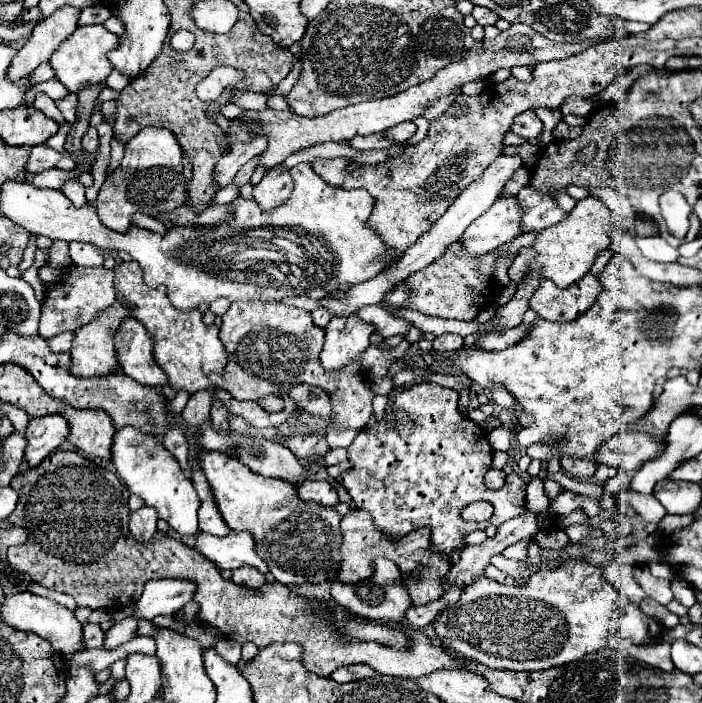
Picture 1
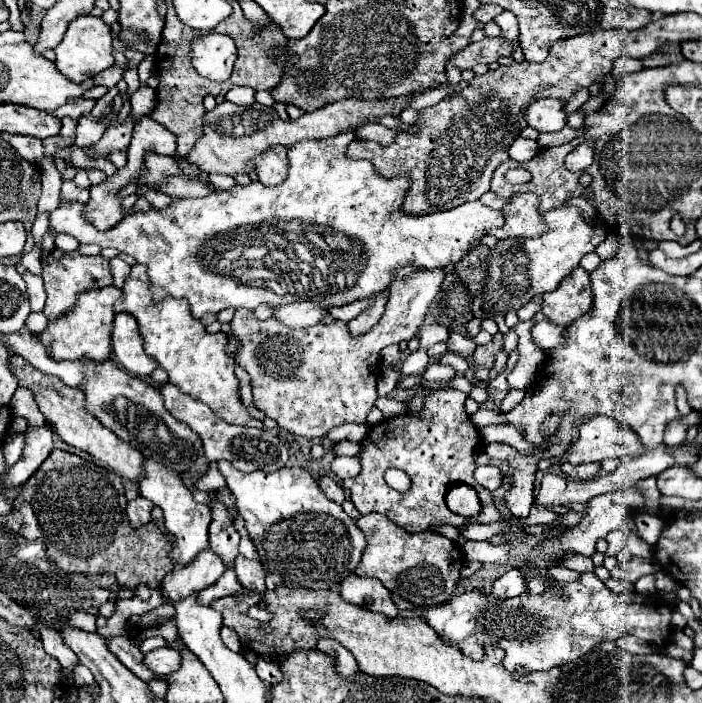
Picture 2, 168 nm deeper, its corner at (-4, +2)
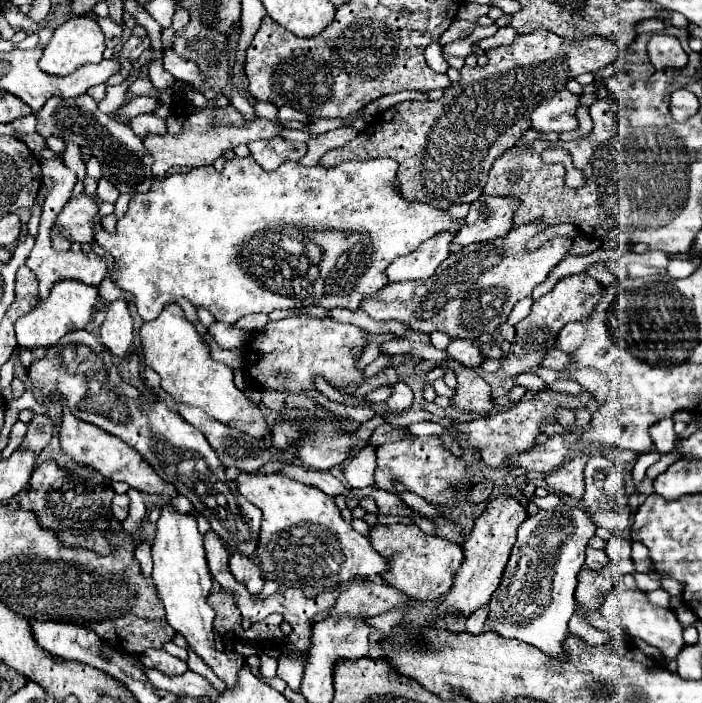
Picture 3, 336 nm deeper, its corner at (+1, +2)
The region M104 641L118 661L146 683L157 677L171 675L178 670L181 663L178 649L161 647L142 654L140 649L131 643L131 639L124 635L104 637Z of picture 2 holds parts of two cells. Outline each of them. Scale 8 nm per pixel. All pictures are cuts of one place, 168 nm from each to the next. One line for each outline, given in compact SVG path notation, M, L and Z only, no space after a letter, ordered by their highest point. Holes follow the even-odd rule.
M124 635L104 637L108 649L126 669L131 670L135 676L148 683L157 678L156 673L149 670L144 664L144 654L137 646L131 643L130 638Z
M161 647L144 654L144 664L149 670L156 673L157 677L171 675L177 671L181 663L178 649Z

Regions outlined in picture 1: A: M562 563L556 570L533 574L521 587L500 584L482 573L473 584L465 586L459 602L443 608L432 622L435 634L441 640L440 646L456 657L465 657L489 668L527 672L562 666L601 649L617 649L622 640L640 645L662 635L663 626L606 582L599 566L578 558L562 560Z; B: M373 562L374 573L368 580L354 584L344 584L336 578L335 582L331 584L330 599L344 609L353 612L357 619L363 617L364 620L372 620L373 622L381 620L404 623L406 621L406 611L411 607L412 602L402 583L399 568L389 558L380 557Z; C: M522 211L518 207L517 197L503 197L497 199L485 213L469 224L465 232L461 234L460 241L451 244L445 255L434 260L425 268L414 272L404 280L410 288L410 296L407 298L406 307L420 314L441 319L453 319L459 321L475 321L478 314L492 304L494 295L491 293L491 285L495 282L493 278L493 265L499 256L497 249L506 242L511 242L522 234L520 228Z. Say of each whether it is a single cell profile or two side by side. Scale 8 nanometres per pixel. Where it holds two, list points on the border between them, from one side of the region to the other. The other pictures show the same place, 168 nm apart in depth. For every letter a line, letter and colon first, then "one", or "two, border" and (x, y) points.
A: one
B: one
C: two, border (460, 240), (461, 248), (471, 258), (488, 251), (496, 251)

